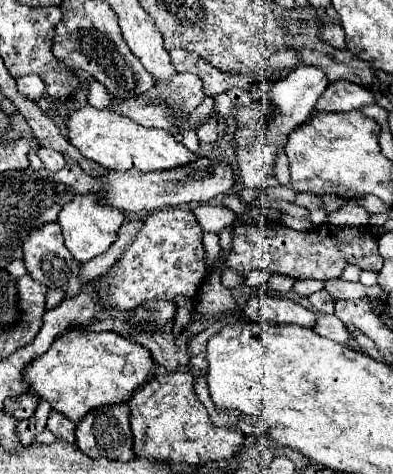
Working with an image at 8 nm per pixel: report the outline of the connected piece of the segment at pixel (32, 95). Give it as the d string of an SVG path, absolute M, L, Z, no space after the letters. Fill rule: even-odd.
M36 75L20 77L20 79L16 81L16 85L18 85L18 93L24 95L26 99L30 99L30 101L40 101L42 95L44 95L44 83L42 83L42 79L36 77Z

